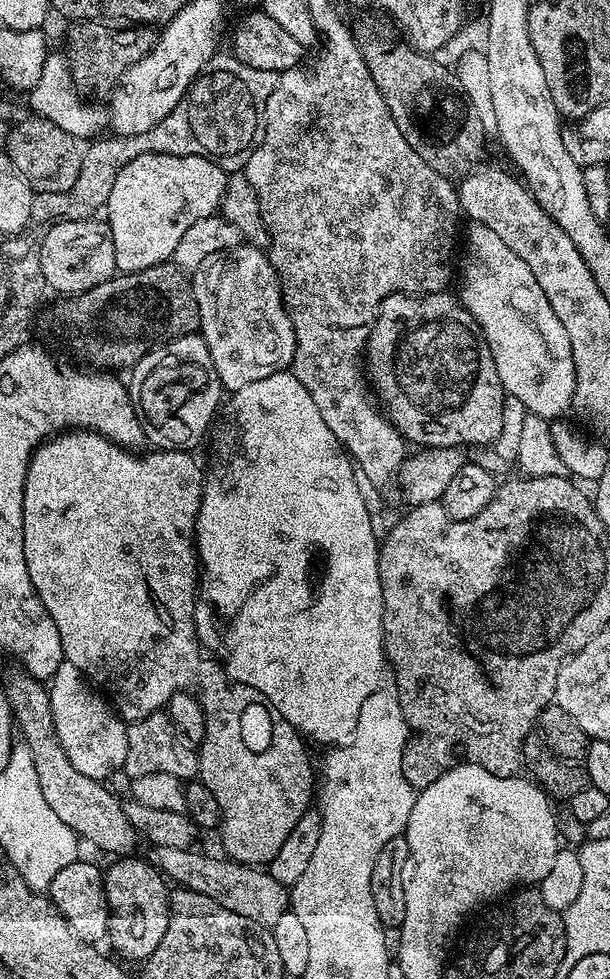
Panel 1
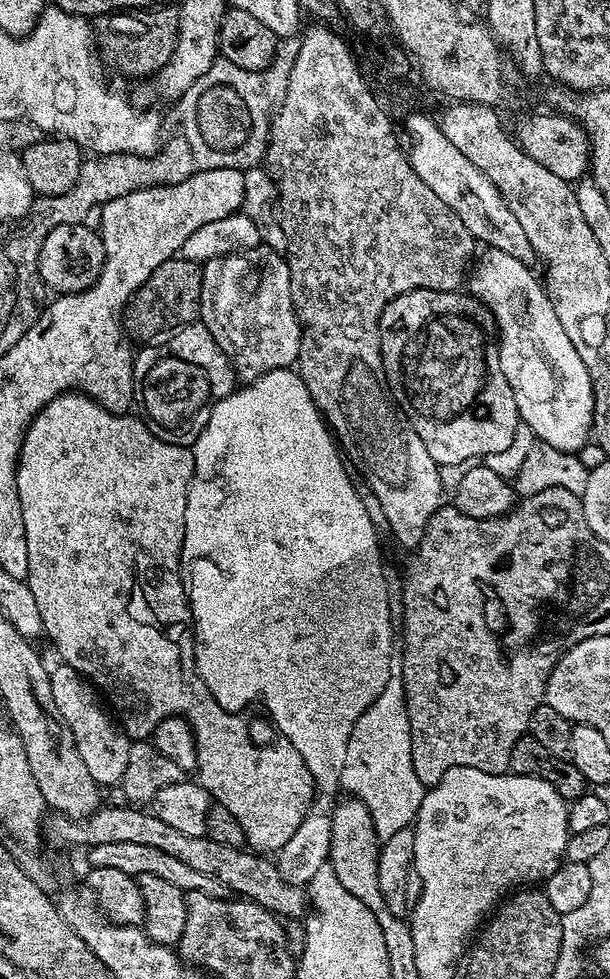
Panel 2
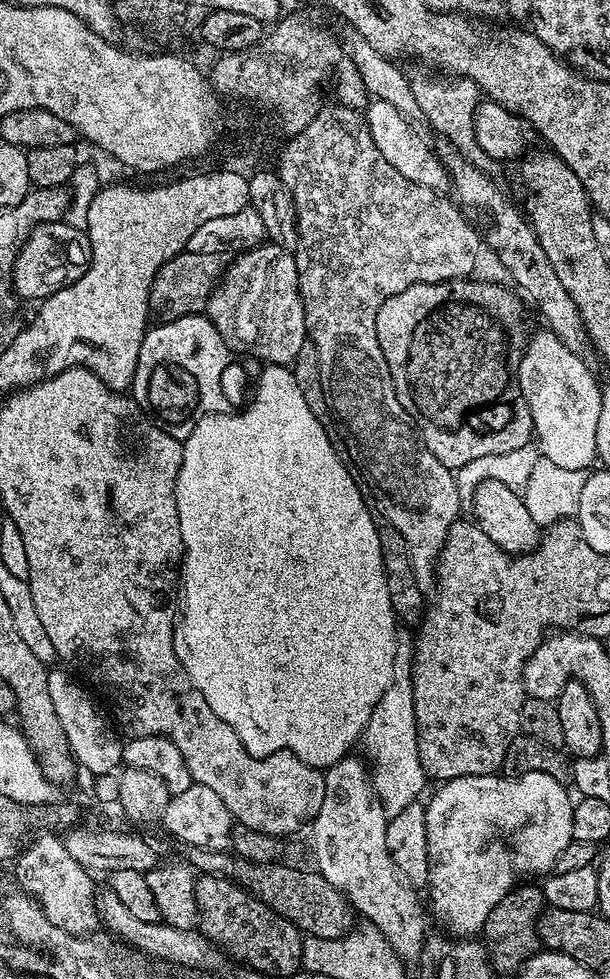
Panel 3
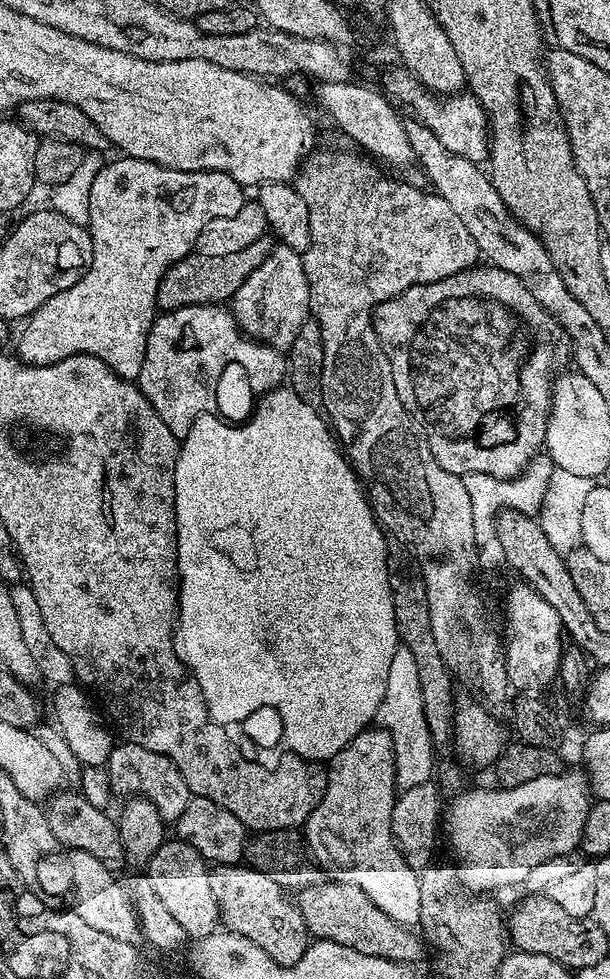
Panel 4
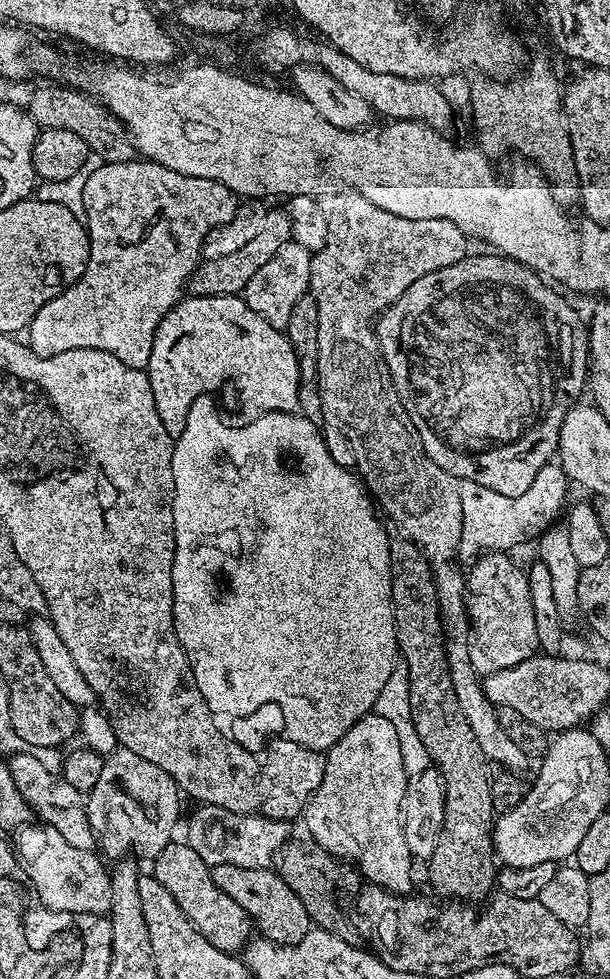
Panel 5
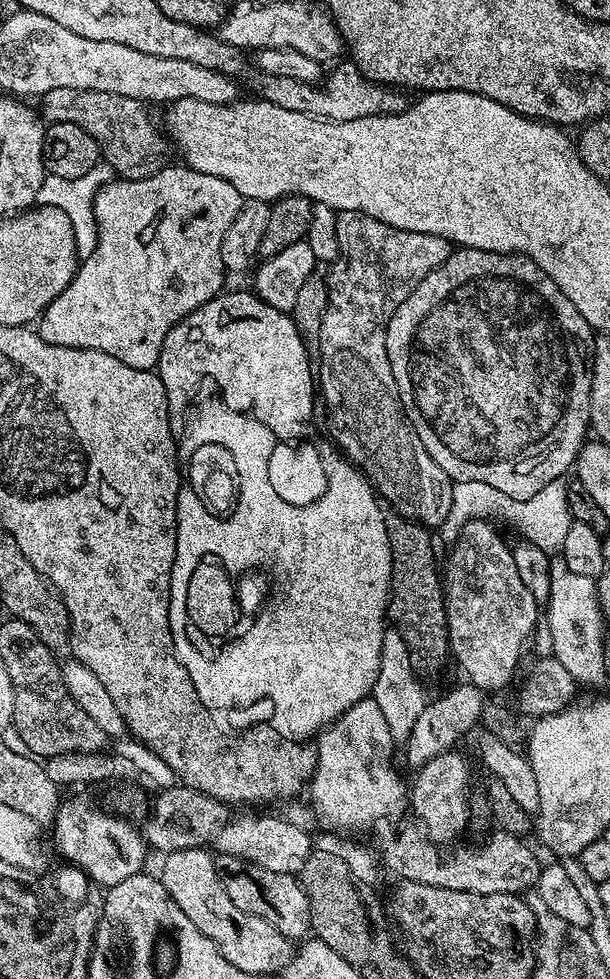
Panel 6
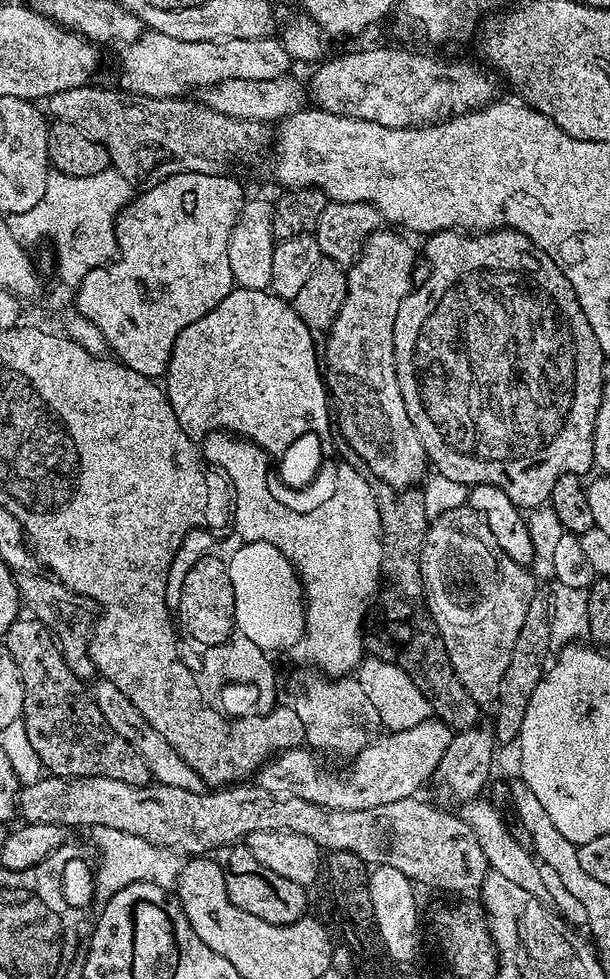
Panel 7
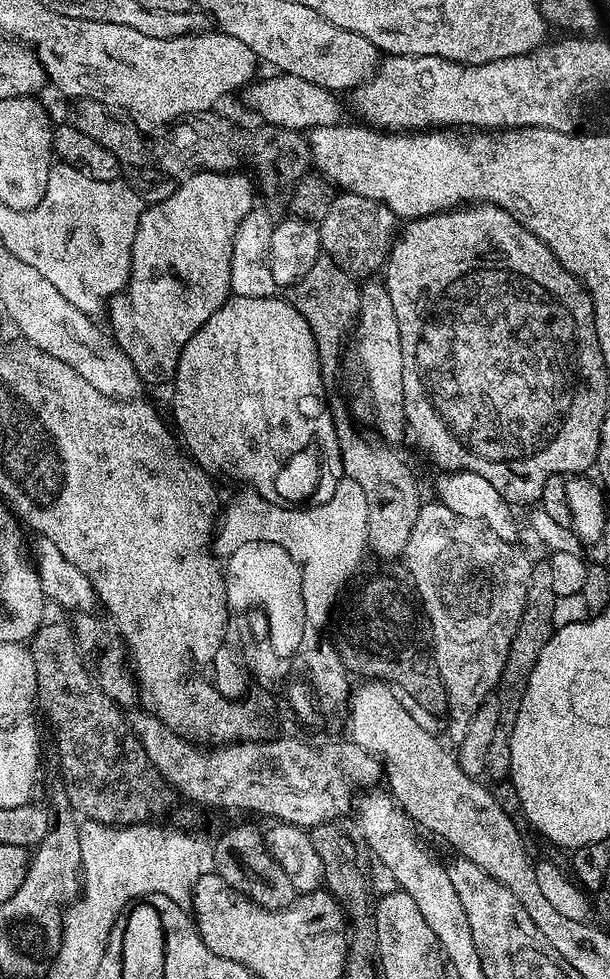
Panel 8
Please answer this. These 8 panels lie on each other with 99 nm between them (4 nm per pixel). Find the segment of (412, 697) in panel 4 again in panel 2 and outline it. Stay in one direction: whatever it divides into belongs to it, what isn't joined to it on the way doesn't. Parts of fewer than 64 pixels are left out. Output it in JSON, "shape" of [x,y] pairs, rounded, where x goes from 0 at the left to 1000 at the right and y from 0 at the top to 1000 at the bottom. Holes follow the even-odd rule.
{"shape":[[[654,688],[638,693],[633,705],[626,705],[593,733],[587,733],[574,750],[557,803],[572,814],[592,817],[603,824],[625,859],[639,856],[639,852],[652,852],[652,848],[680,843],[698,803],[685,799],[685,791],[679,791],[672,733]]]}

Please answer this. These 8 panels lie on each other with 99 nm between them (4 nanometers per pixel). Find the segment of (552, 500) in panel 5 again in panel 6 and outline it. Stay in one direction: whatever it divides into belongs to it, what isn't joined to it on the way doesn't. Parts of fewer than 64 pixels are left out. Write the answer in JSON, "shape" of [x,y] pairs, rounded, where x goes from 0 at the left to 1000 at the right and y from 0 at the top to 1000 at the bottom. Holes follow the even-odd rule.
{"shape":[[[923,489],[902,492],[902,496],[889,496],[889,501],[882,501],[882,505],[875,505],[875,509],[867,511],[836,511],[820,506],[818,503],[808,503],[805,498],[795,498],[792,496],[782,497],[777,494],[764,494],[759,492],[748,492],[741,494],[741,513],[744,516],[744,531],[749,536],[762,535],[770,529],[770,525],[800,525],[793,523],[807,522],[815,523],[826,531],[834,531],[836,534],[846,538],[848,549],[857,550],[864,555],[882,558],[882,562],[900,566],[911,566],[923,561],[928,554],[928,545],[934,541],[938,536],[938,526],[931,520],[931,494]],[[780,503],[780,507],[787,511],[774,512],[774,506]],[[780,522],[780,523],[774,523]]]}

